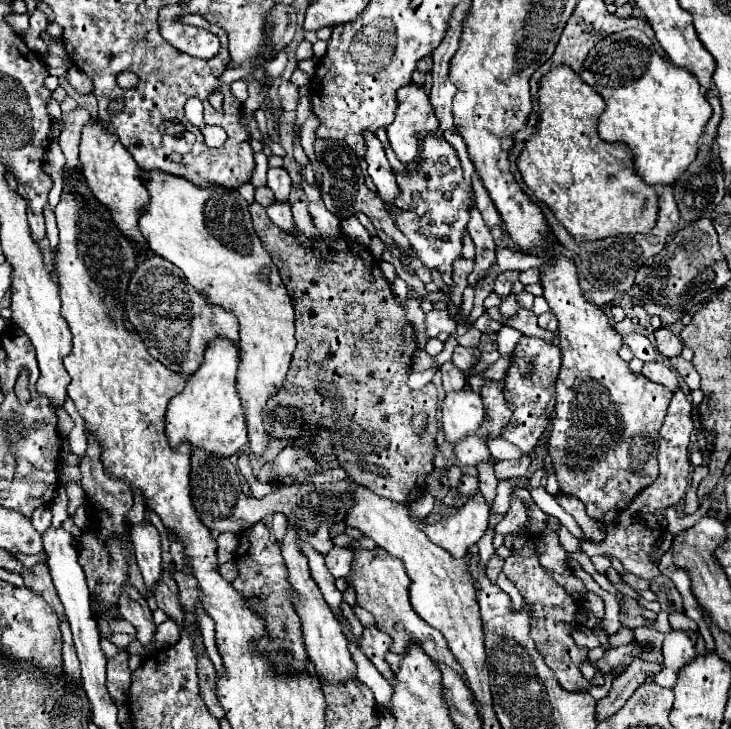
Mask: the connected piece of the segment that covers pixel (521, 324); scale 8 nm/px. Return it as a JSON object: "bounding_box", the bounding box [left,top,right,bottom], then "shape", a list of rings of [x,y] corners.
{"bounding_box":[506,310,556,341],"shape":[[[519,310],[510,321],[506,321],[506,325],[522,331],[524,335],[540,337],[542,341],[556,341],[556,335],[552,331],[544,331],[544,329],[538,327],[536,315],[531,310]]]}

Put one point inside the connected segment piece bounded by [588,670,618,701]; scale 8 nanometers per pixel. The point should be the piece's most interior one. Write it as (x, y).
(600, 692)

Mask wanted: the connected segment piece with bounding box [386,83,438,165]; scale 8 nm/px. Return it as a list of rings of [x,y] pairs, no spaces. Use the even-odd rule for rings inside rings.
[[[412,83],[398,91],[396,119],[386,131],[398,161],[404,165],[414,163],[420,153],[422,137],[438,131],[438,119],[424,87]]]

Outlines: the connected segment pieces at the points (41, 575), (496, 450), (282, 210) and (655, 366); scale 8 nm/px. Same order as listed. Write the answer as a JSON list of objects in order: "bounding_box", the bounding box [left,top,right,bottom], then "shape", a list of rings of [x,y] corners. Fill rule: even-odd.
[{"bounding_box":[22,563,66,621],"shape":[[[38,563],[28,573],[24,573],[22,577],[24,577],[24,583],[34,593],[38,593],[48,605],[52,605],[52,609],[56,611],[56,615],[62,621],[66,621],[66,617],[64,617],[64,605],[60,605],[60,597],[56,593],[56,587],[52,585],[52,577],[48,573],[48,565],[46,563]]]},{"bounding_box":[488,438,522,460],"shape":[[[502,438],[489,439],[488,447],[492,457],[497,460],[512,460],[522,457],[522,453],[514,445],[510,445]]]},{"bounding_box":[266,201,296,235],"shape":[[[276,201],[274,205],[270,205],[270,207],[266,209],[266,213],[268,213],[268,217],[270,217],[282,231],[294,235],[296,223],[294,223],[294,219],[292,219],[290,203],[280,203],[280,201]]]},{"bounding_box":[642,363,680,391],"shape":[[[646,363],[646,365],[642,367],[642,373],[644,373],[650,381],[654,381],[654,383],[662,383],[662,385],[668,387],[670,391],[680,389],[676,371],[670,369],[666,363]]]}]

